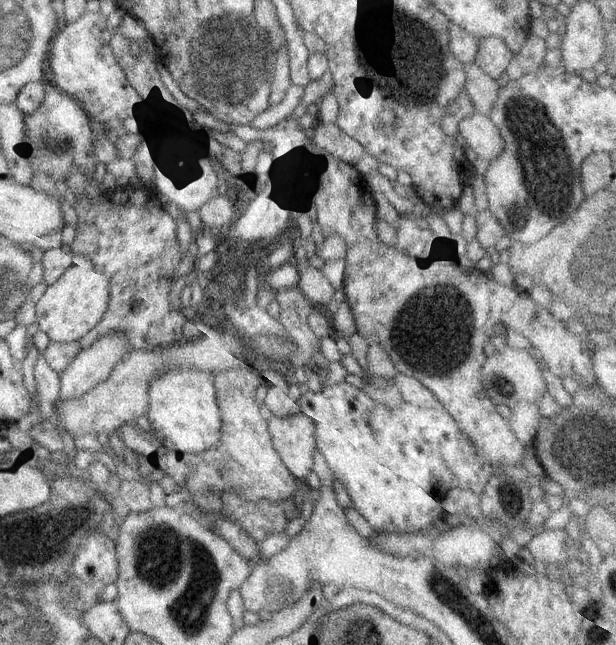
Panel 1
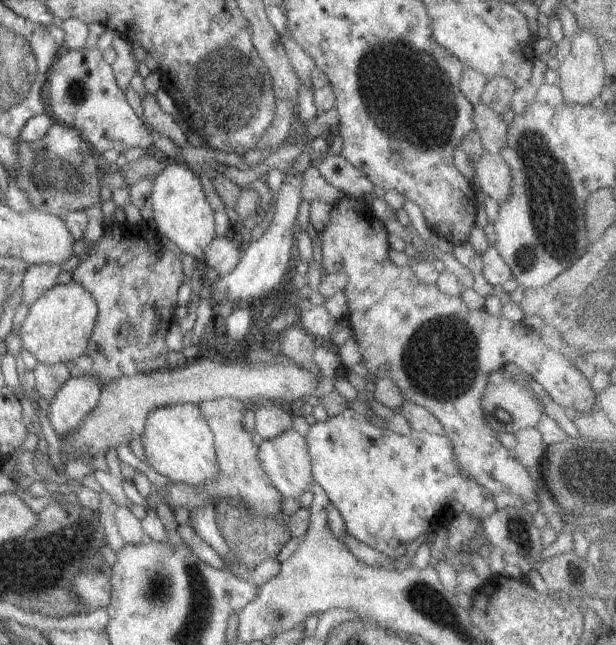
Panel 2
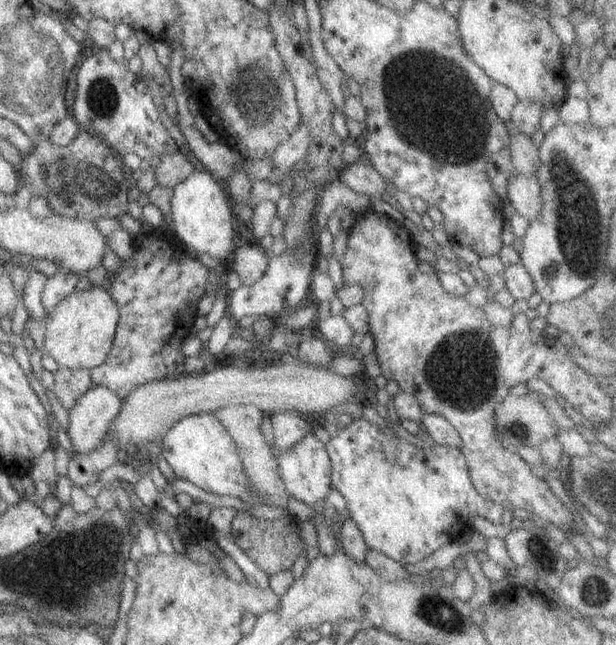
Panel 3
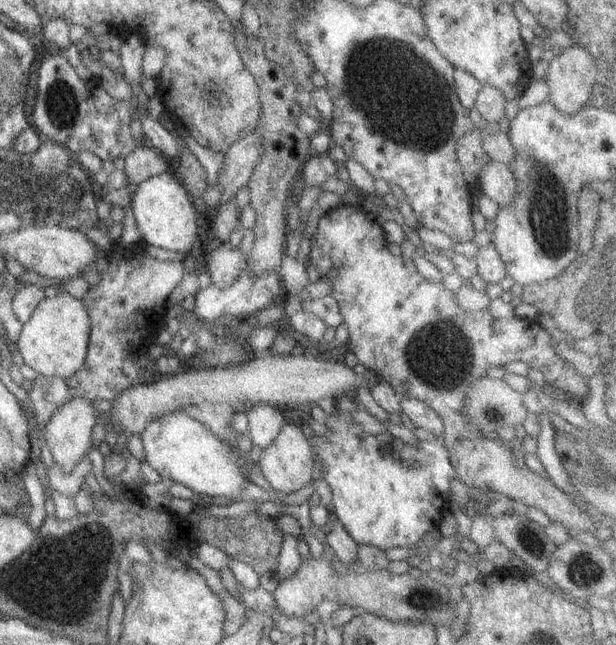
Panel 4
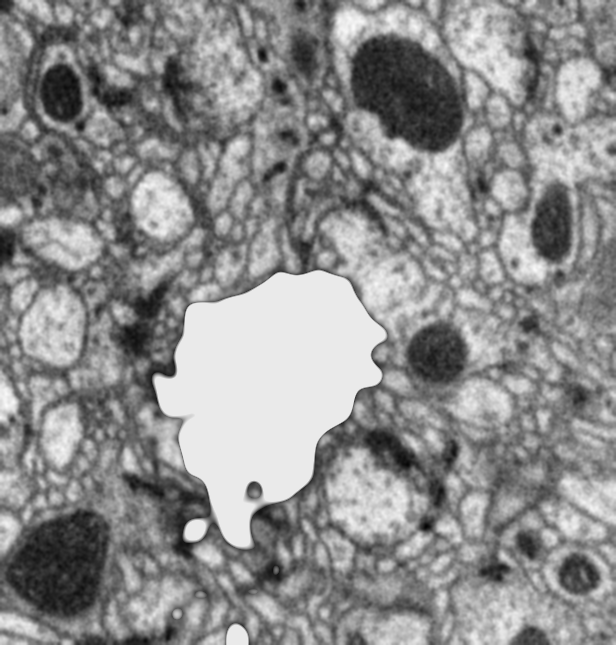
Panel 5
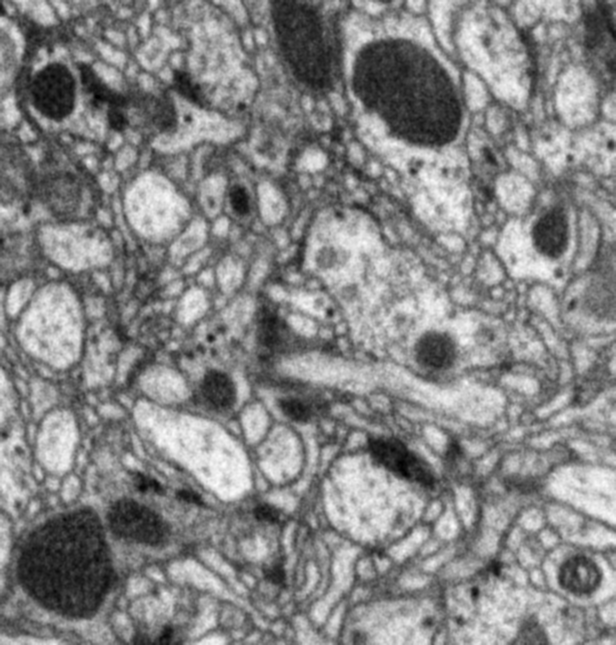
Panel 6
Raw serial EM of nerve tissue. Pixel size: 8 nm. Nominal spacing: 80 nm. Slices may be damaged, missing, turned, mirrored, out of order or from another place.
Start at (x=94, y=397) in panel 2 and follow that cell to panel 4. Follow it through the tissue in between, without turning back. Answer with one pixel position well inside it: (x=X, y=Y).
(x=68, y=431)

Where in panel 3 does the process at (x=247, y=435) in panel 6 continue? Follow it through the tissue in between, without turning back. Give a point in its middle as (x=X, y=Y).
(x=288, y=428)

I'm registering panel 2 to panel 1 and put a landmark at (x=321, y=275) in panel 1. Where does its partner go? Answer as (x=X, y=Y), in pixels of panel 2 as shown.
(x=328, y=310)

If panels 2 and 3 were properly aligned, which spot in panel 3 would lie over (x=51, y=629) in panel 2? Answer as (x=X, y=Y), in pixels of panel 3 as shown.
(x=68, y=634)

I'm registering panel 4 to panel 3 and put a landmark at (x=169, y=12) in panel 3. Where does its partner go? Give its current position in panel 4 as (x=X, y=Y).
(x=129, y=14)

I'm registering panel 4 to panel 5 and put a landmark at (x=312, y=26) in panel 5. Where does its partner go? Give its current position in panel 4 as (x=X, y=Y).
(x=303, y=30)

